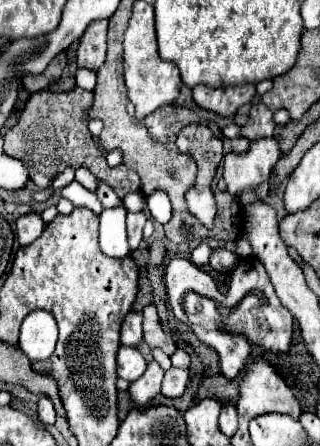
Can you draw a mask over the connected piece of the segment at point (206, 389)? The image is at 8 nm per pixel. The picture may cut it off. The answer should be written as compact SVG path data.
M222 374L212 376L212 378L204 378L200 388L198 388L196 400L218 398L222 404L232 404L234 406L238 402L238 396L240 396L240 390L238 390L240 380L242 380L242 376L236 376L234 380L228 380Z

